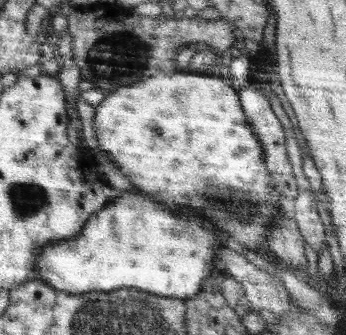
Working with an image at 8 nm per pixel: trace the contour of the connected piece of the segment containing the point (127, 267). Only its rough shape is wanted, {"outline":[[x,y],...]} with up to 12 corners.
{"outline":[[120,193],[34,281],[194,299],[218,231]]}

